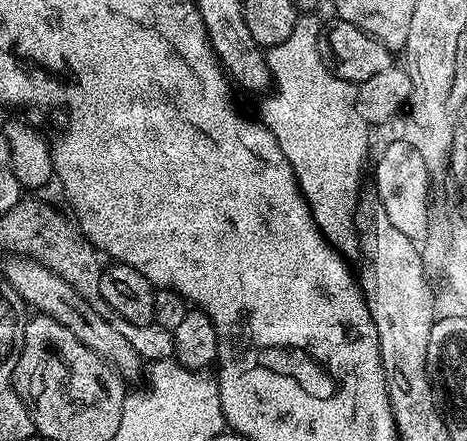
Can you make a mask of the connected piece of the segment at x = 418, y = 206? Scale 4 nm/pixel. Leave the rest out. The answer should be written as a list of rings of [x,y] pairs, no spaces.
[[[402,140],[379,150],[376,157],[378,157],[378,164],[374,167],[374,179],[378,182],[376,190],[384,209],[388,209],[388,217],[392,217],[392,225],[396,225],[396,229],[400,229],[400,233],[404,233],[404,237],[415,241],[425,240],[432,231],[430,228],[430,175],[432,175],[432,169],[424,161],[422,151],[413,142]]]

